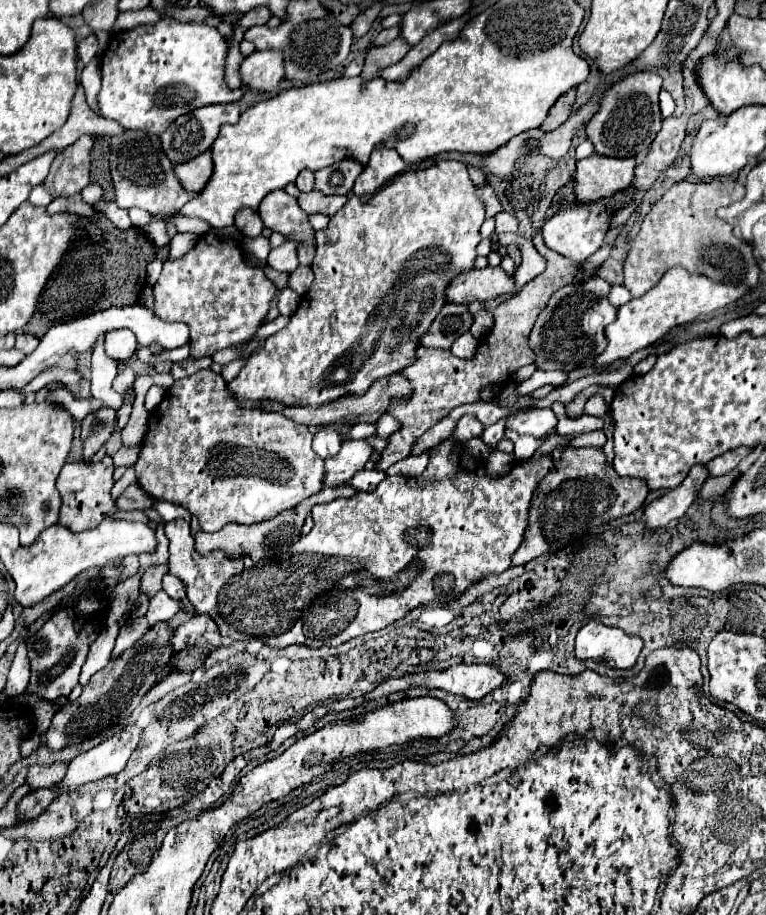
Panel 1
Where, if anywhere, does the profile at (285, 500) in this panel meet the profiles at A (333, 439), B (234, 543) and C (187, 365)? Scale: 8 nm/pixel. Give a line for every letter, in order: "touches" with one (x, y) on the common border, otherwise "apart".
A: touches (313, 449)
B: touches (262, 521)
C: touches (193, 373)

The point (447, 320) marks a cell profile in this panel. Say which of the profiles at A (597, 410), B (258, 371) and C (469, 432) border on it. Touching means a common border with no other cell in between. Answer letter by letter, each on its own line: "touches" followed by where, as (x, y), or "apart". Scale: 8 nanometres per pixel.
A: apart
B: touches (435, 317)
C: apart

